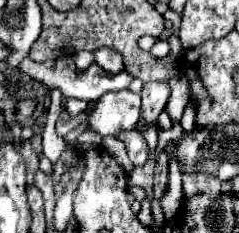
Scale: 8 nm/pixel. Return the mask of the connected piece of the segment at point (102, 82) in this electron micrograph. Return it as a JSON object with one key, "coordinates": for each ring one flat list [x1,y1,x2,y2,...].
{"coordinates":[[29,56,23,58,21,64,21,72,27,74,31,80,47,86,49,90,59,90,63,94,63,98,81,98,81,100,97,100,99,96,113,92,113,90,125,90,129,86,129,82,133,80,127,72,119,72,119,74,103,74,101,76,101,68,97,64,91,64,87,70,77,70,73,58,59,58,59,60,49,60,49,62,33,62]]}

